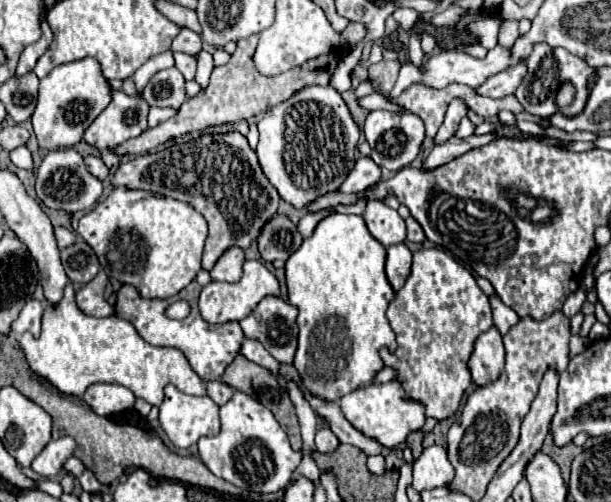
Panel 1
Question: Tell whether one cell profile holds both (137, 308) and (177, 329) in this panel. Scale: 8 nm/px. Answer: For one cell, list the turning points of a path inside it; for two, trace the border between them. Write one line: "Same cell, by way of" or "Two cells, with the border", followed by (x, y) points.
Same cell, by way of (158, 317)

